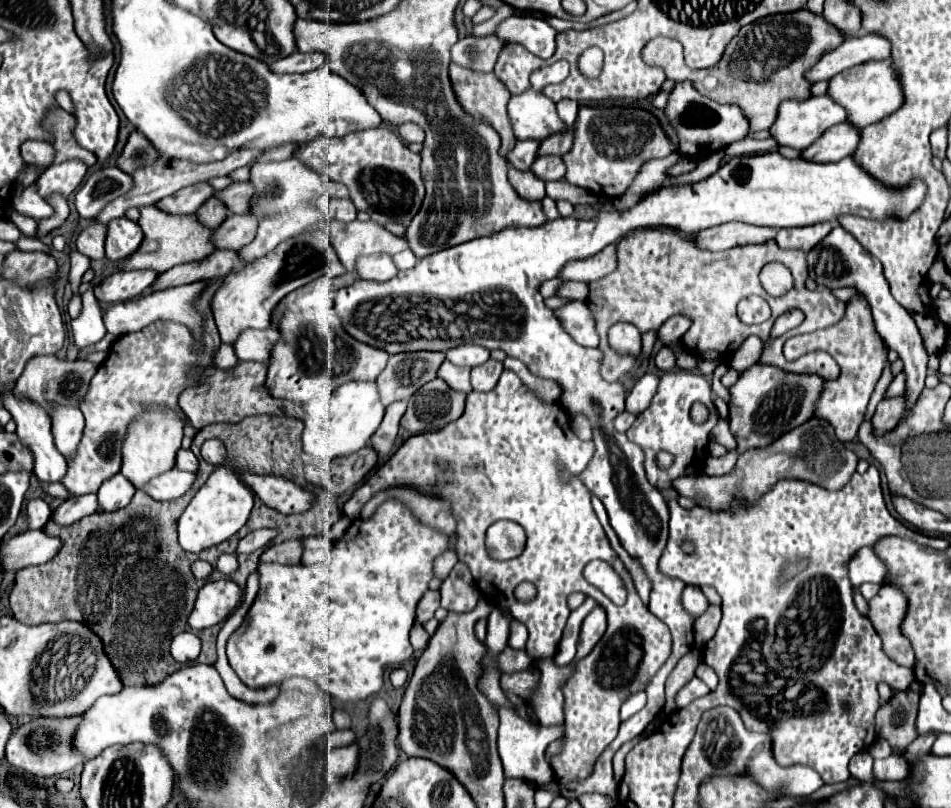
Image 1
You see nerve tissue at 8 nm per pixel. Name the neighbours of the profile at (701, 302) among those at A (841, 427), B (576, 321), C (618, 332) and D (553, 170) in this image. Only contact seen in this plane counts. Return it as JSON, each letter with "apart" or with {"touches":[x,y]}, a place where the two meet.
{"A":{"touches":[825,327]},"B":{"touches":[595,322]},"C":{"touches":[618,350]},"D":"apart"}

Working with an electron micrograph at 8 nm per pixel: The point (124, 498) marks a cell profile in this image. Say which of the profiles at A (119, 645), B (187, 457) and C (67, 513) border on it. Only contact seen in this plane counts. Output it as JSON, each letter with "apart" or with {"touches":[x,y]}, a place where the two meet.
{"A":{"touches":[121,507]},"B":"apart","C":{"touches":[97,501]}}

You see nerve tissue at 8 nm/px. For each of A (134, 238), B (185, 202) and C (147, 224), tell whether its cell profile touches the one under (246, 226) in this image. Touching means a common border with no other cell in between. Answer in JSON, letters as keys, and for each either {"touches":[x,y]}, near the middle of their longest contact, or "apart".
{"A":"apart","B":"apart","C":{"touches":[211,240]}}

